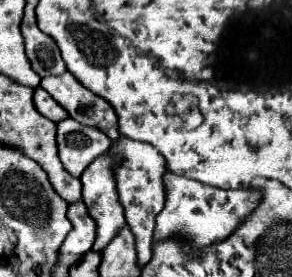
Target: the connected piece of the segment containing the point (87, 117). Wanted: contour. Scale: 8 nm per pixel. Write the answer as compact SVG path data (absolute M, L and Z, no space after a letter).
M64 72L62 76L46 76L40 82L40 88L44 88L60 106L64 106L70 118L76 122L100 128L110 140L120 138L118 116L112 106L104 98L84 88L70 72Z

